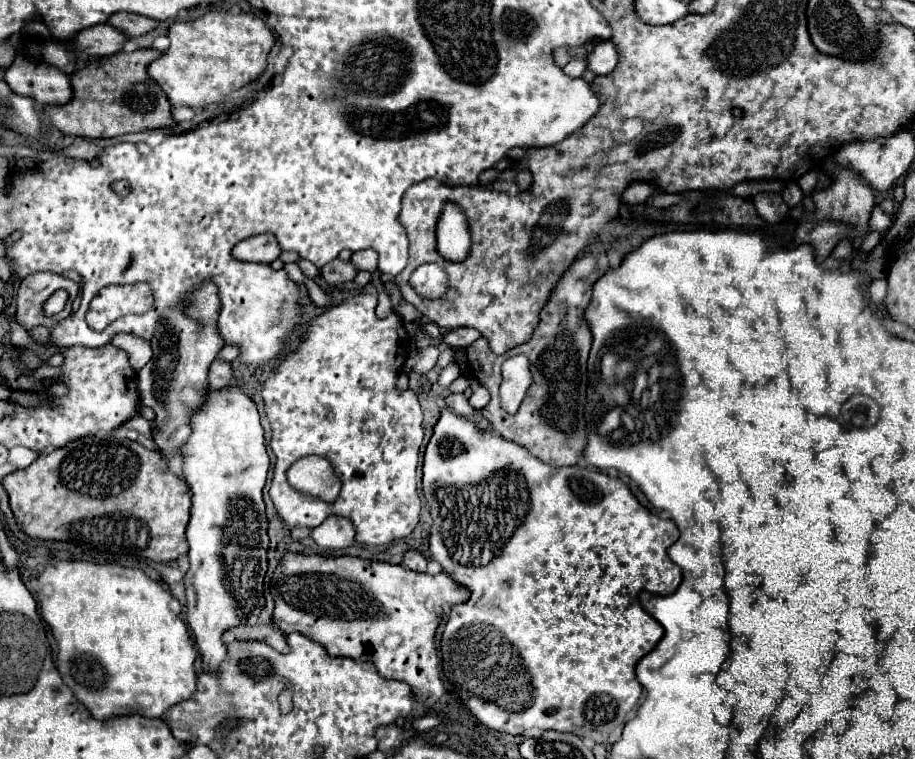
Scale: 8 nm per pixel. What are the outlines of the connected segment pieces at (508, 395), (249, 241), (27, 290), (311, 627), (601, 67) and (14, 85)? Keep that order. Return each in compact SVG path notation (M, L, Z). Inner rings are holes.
M523 354L510 357L502 365L500 398L506 412L516 412L526 390L532 384L530 362Z
M260 234L254 238L246 238L234 246L234 258L246 262L266 262L270 264L280 256L280 246L274 234Z
M36 272L30 274L22 280L20 288L18 288L18 312L16 312L16 320L20 326L24 326L26 330L32 330L34 326L48 326L54 328L54 324L58 320L64 320L68 316L68 312L72 310L72 302L78 296L80 286L74 280L68 280L60 274L54 272ZM58 288L66 288L70 292L70 298L66 302L66 308L56 314L56 316L46 316L44 314L44 302L58 290Z
M286 554L278 568L274 570L274 624L284 630L284 634L300 632L310 640L322 644L330 656L346 656L358 662L374 662L380 676L390 680L404 680L410 684L414 698L418 702L428 702L434 706L444 694L444 684L440 680L440 658L436 656L434 634L442 620L442 608L462 604L470 598L470 590L454 582L446 572L436 576L420 574L404 566L394 566L386 562L360 560L352 556L304 556ZM388 636L398 636L398 644L384 644Z
M604 40L590 52L586 62L588 62L588 70L592 70L596 76L606 76L616 68L618 52L610 40Z
M16 56L6 70L6 82L16 94L30 96L40 104L62 106L72 98L72 84L64 72L54 70L44 62L26 60L24 56Z

